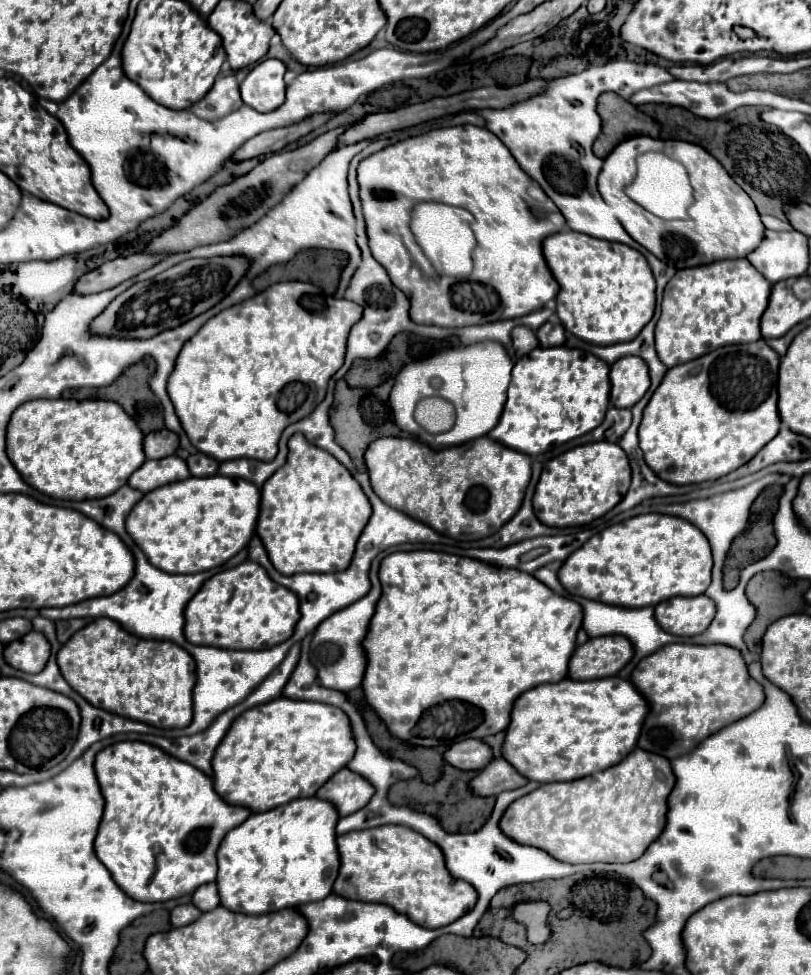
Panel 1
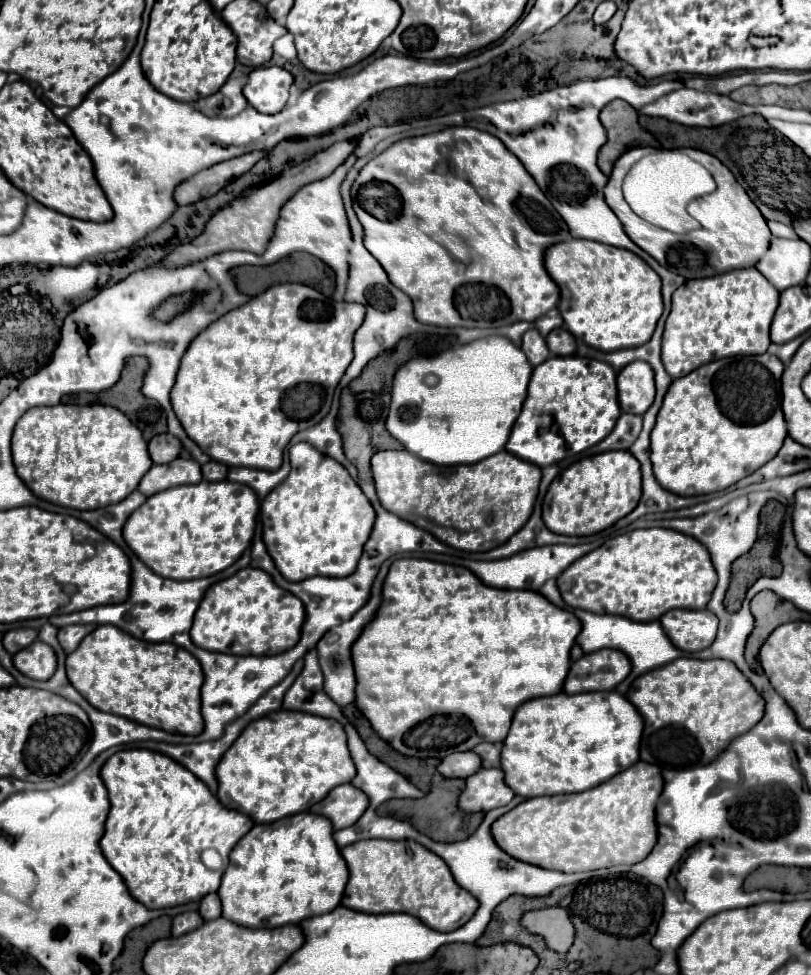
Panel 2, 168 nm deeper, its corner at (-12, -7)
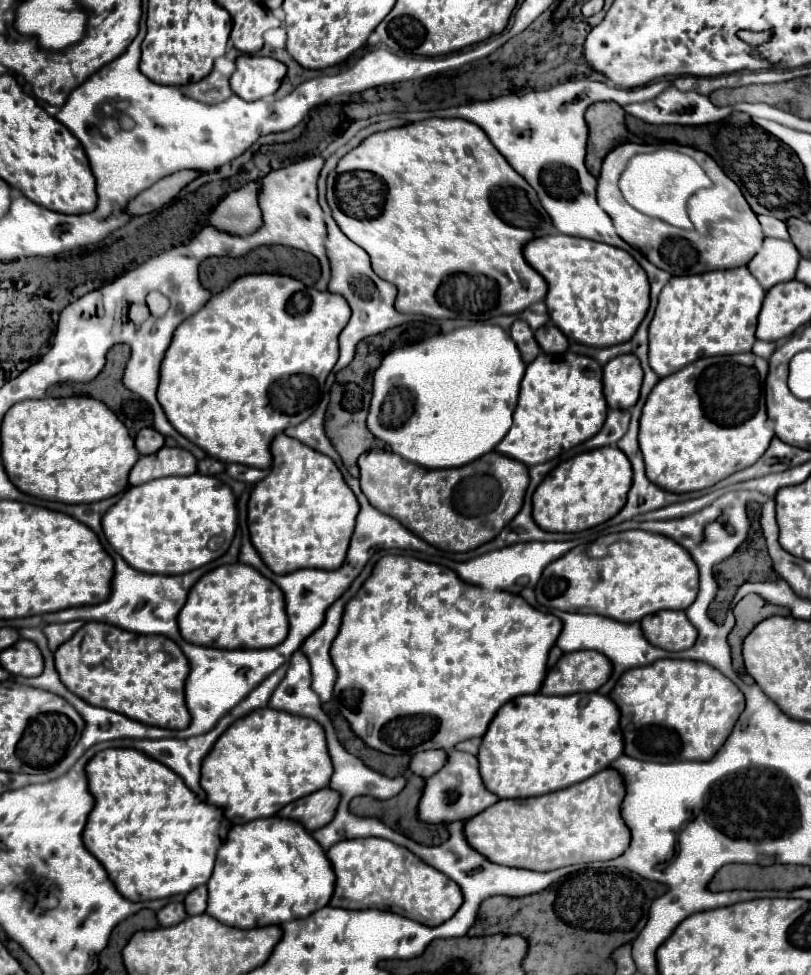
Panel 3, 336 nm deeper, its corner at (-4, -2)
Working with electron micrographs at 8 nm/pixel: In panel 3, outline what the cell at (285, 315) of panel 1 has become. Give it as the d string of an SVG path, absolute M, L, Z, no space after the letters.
M246 274L236 278L230 286L226 286L222 292L212 294L206 306L202 306L194 316L188 316L176 330L170 342L170 348L166 350L166 356L162 358L160 368L160 384L158 384L158 402L168 418L168 422L190 442L200 446L206 454L230 464L244 464L254 468L270 468L272 454L270 454L270 442L276 434L284 432L288 426L296 426L302 420L306 420L318 406L320 394L326 382L326 376L334 368L338 360L338 334L344 330L344 326L350 320L350 306L346 300L332 292L320 292L316 288L304 286L300 280L294 280L290 276L278 276L278 274Z

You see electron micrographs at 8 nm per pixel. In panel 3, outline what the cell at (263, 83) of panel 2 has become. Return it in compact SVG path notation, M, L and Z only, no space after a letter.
M242 54L236 58L236 70L230 76L230 86L242 100L252 102L272 96L284 76L286 66L276 58Z

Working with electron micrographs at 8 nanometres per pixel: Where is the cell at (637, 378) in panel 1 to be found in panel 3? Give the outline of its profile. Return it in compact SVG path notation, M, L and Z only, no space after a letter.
M622 354L608 364L604 370L604 396L610 408L630 408L636 404L642 384L640 360L634 354Z

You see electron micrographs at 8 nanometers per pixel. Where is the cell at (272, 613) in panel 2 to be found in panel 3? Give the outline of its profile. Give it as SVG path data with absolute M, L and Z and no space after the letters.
M226 564L220 566L208 574L204 574L194 588L188 592L188 600L182 606L178 614L178 628L182 638L186 642L198 644L198 646L214 646L214 648L272 648L278 646L288 636L288 616L284 610L284 596L278 590L278 586L264 578L256 568L250 568L248 564Z

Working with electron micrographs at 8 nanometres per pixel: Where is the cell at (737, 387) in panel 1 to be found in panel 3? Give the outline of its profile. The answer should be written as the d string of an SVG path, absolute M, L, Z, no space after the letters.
M748 352L700 358L680 372L662 378L650 392L640 418L638 442L646 464L646 476L668 492L694 492L710 488L730 474L752 466L774 438L764 404L766 374L768 362Z

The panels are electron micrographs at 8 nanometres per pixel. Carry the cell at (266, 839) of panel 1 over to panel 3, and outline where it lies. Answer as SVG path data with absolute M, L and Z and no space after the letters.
M278 816L252 820L232 826L218 850L216 866L208 880L206 914L234 928L280 926L294 918L306 918L326 906L334 880L336 876L324 850L300 824Z

